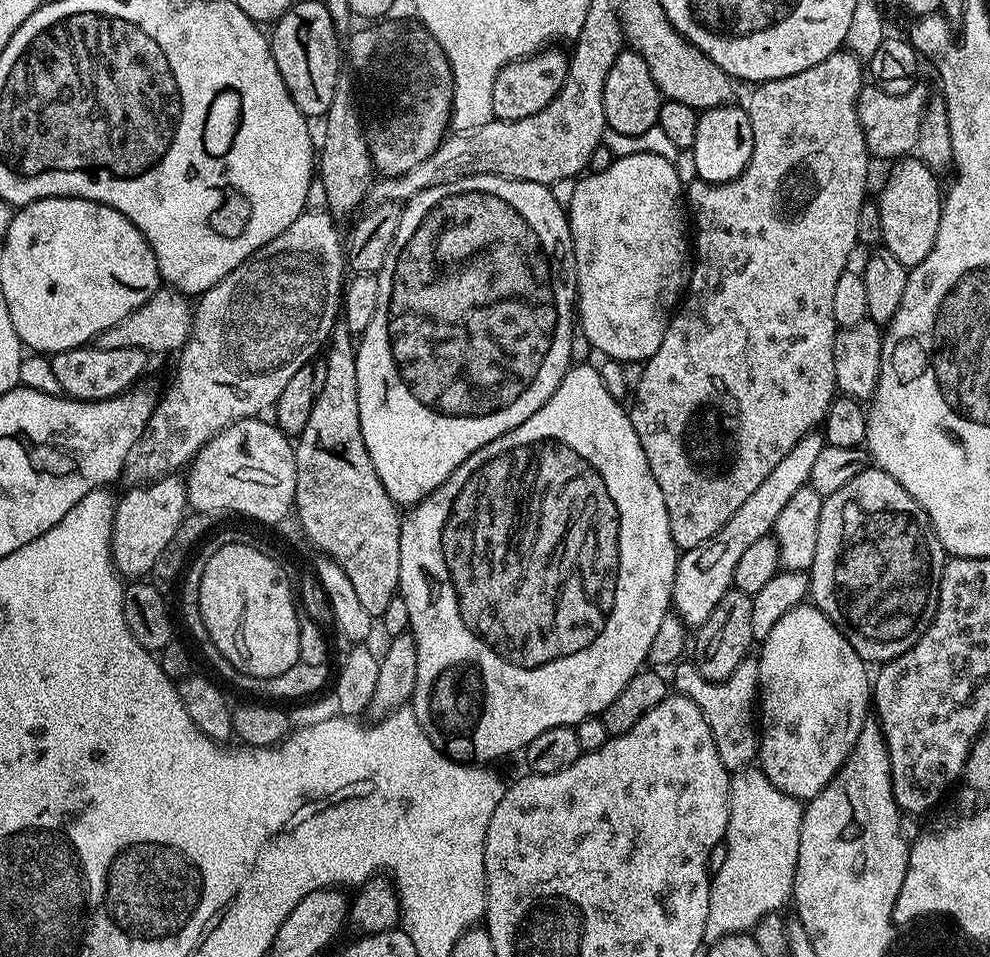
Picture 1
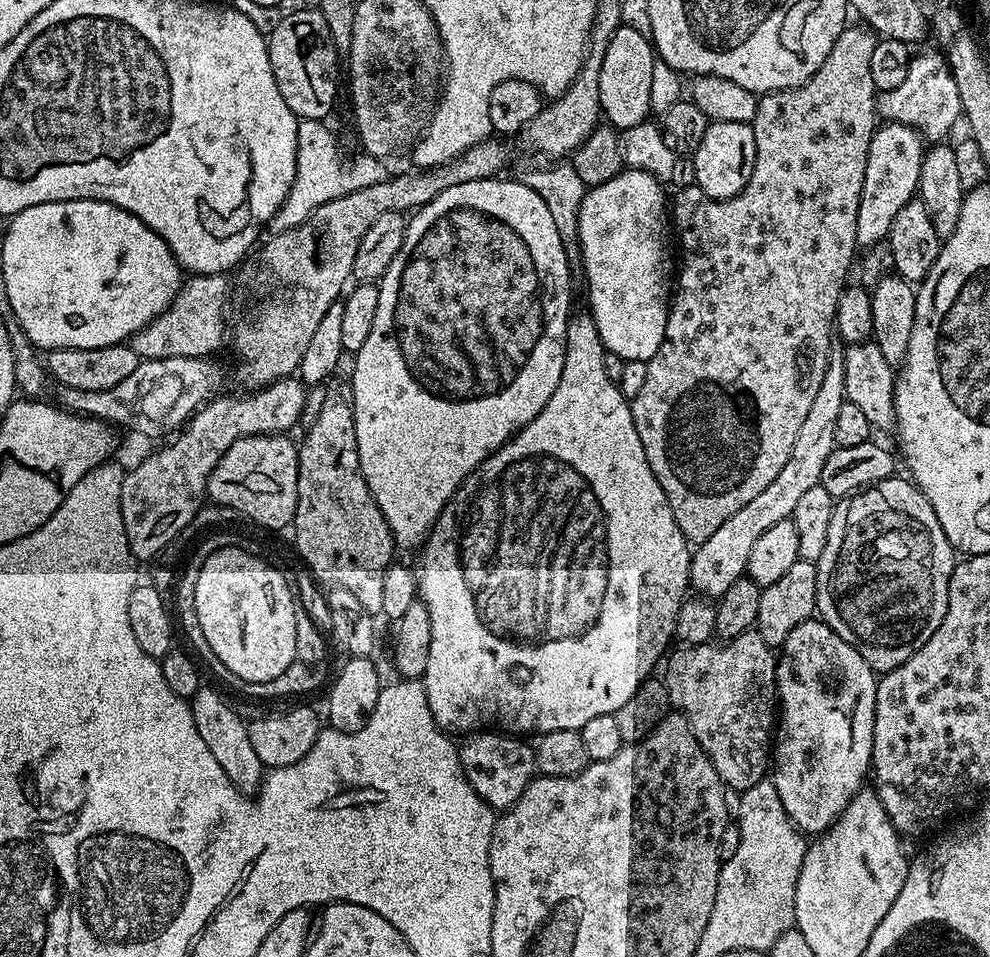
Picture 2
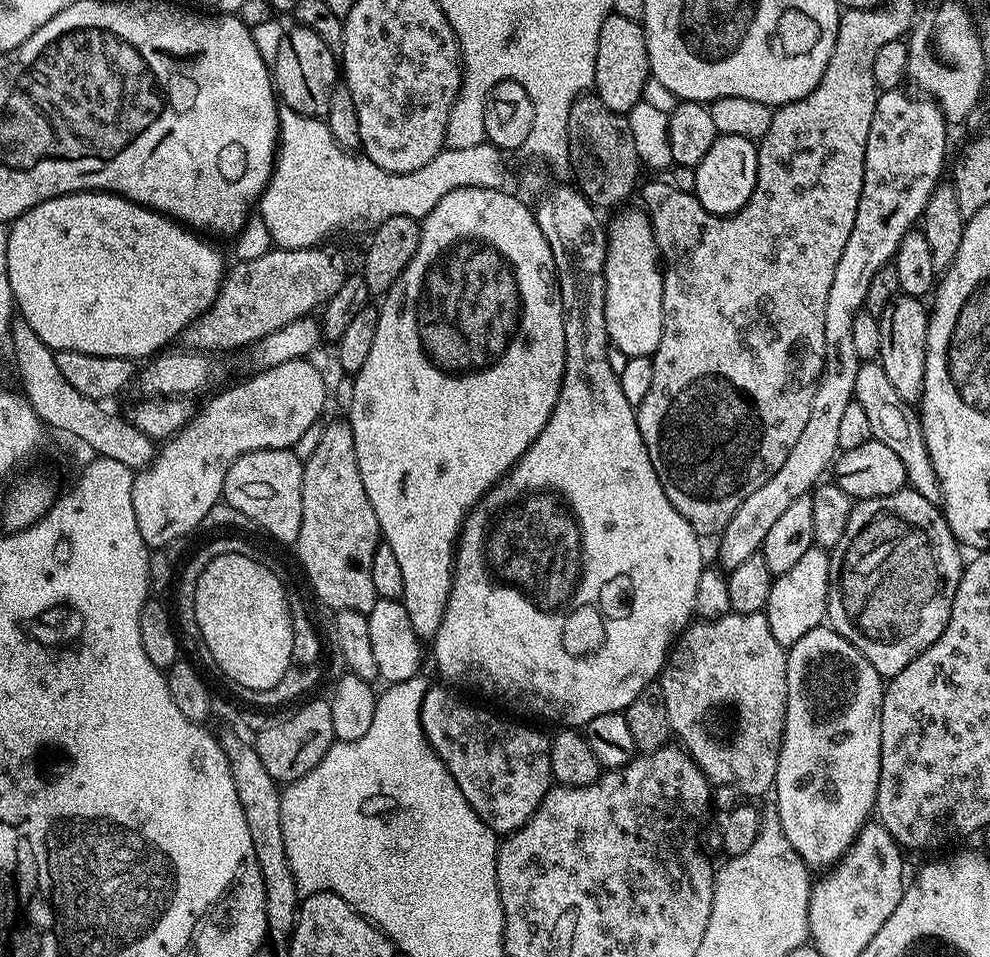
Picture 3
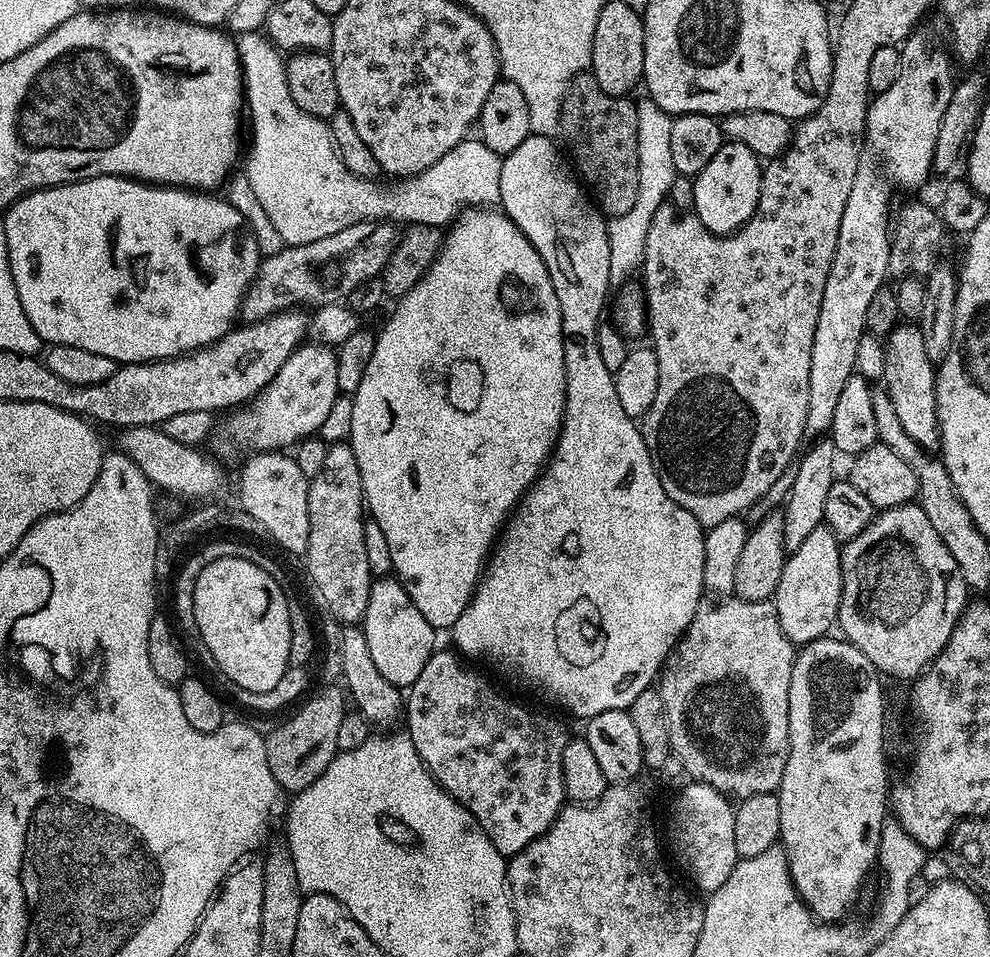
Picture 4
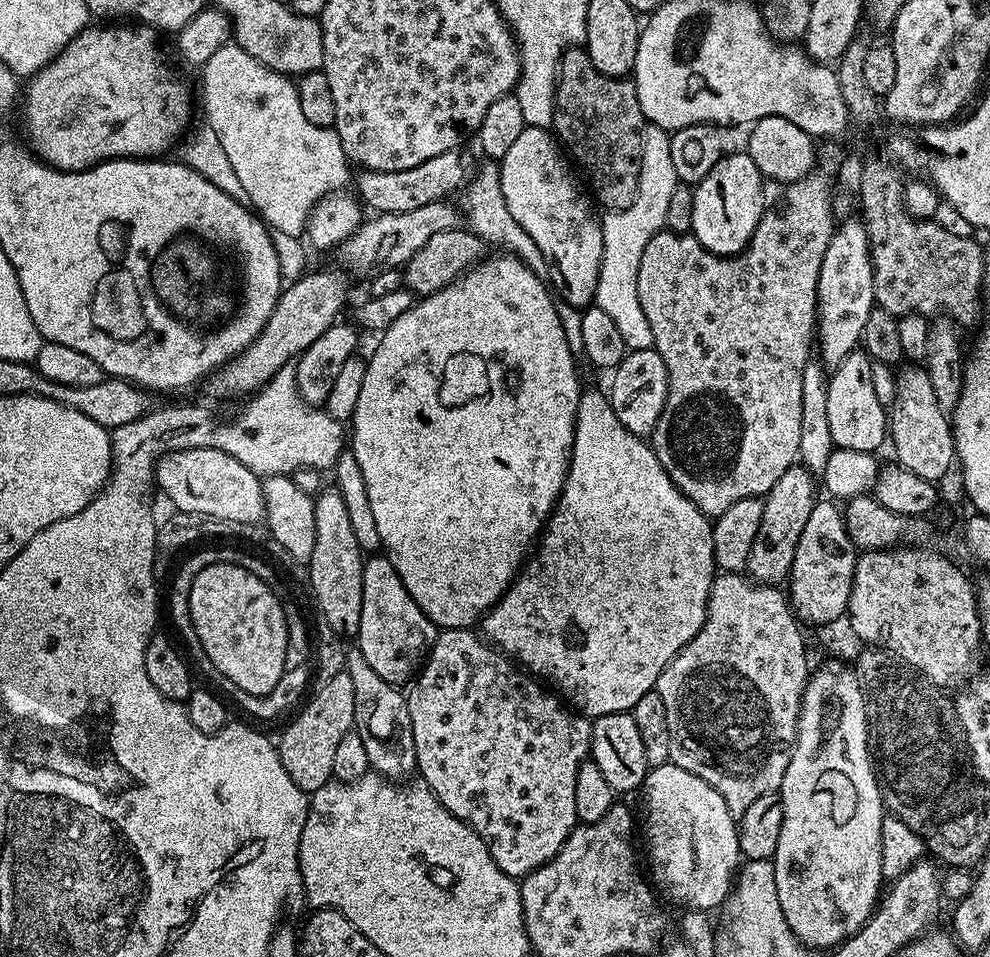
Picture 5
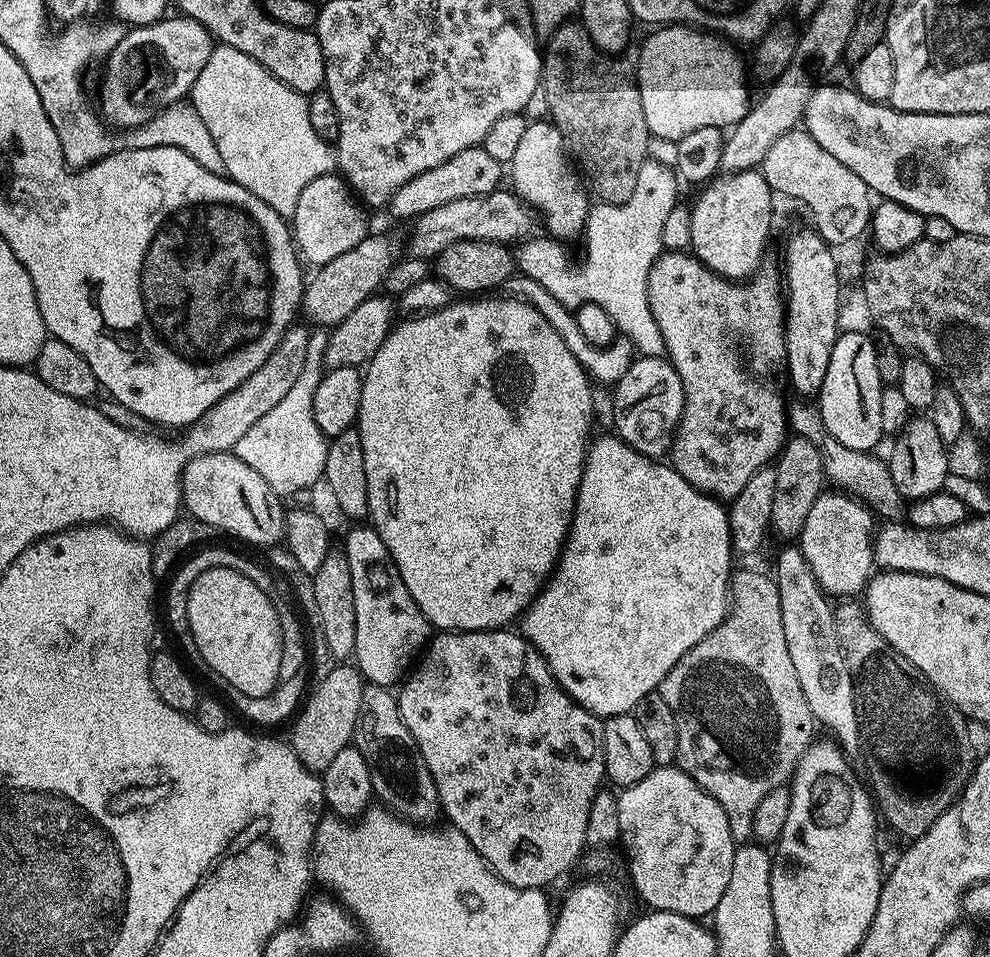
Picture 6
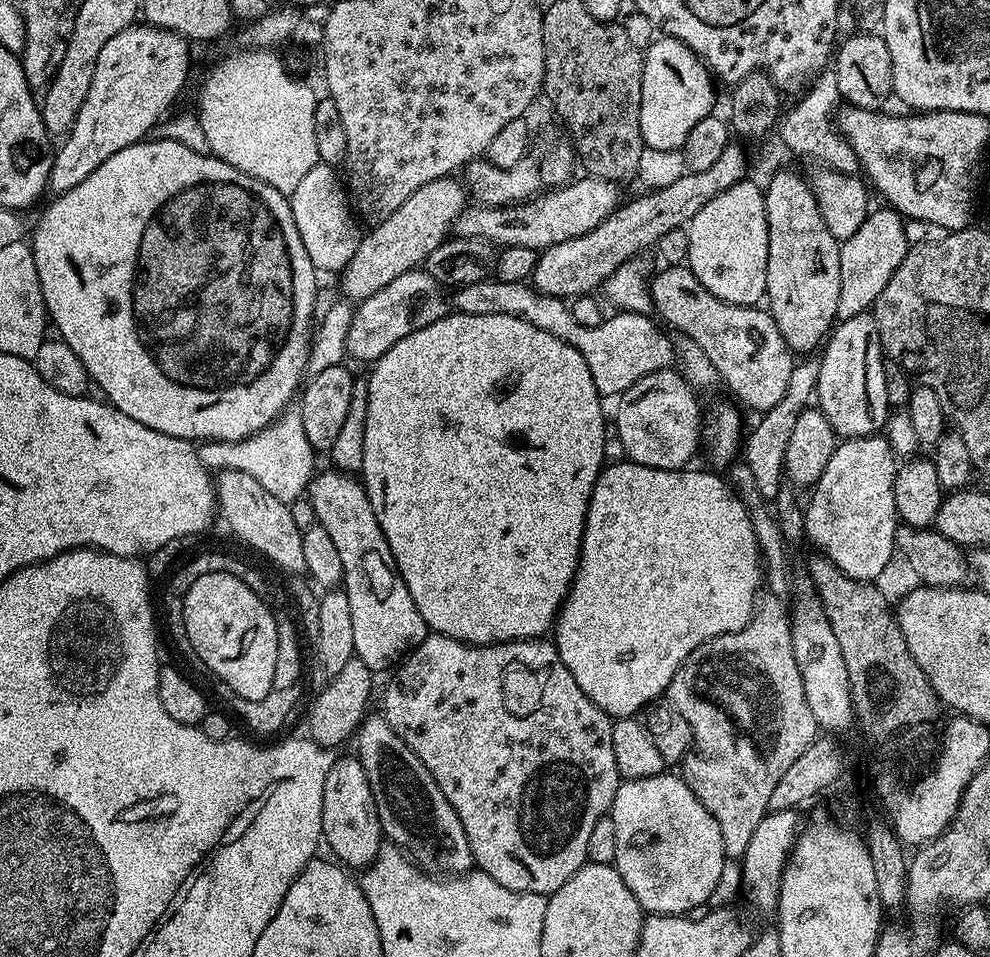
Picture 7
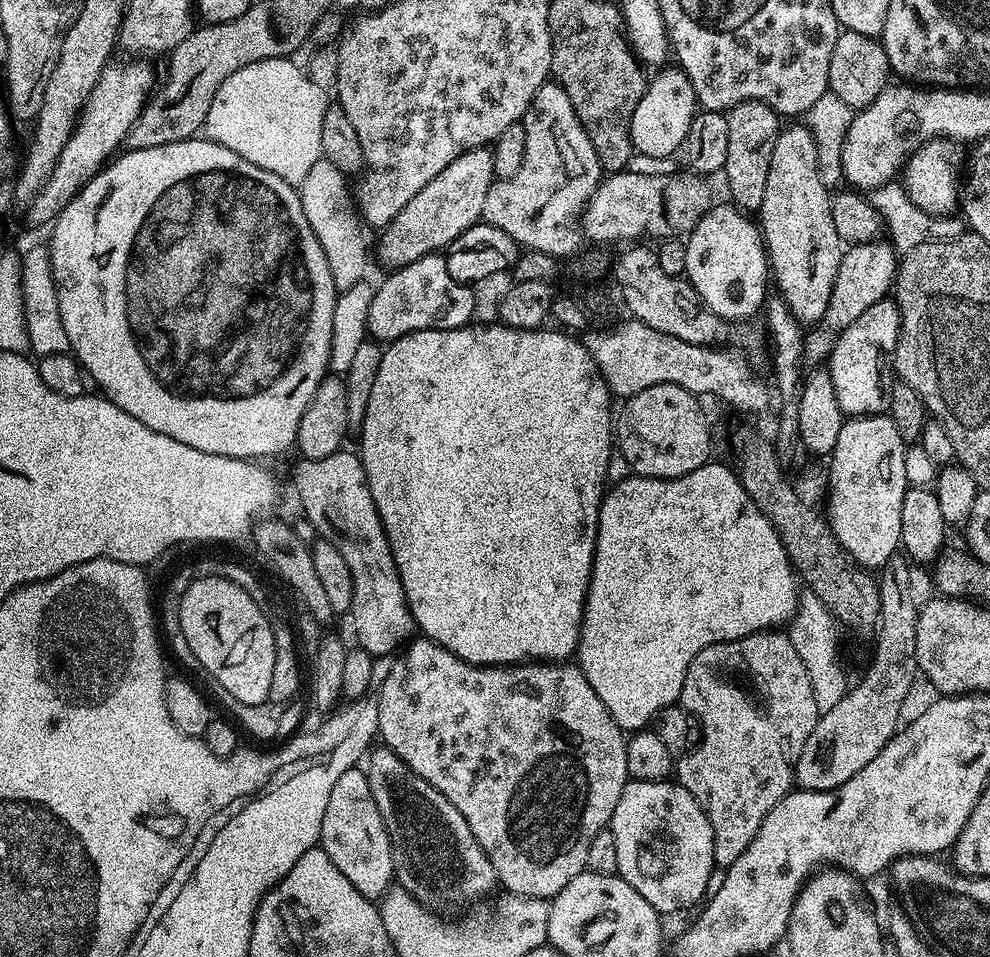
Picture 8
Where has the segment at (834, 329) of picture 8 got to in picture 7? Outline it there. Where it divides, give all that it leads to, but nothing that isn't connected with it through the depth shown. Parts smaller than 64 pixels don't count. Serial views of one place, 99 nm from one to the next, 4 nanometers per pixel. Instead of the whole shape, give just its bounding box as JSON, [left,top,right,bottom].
[743,210,909,502]

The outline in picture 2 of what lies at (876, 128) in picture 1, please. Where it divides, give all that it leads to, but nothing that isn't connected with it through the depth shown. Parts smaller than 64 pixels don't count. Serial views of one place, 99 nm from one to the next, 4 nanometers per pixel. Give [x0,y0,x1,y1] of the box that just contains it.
[876,50,962,142]

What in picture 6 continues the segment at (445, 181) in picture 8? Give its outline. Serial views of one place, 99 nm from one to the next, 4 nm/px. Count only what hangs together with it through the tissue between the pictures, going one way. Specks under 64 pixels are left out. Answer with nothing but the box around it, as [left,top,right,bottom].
[302,234,402,326]

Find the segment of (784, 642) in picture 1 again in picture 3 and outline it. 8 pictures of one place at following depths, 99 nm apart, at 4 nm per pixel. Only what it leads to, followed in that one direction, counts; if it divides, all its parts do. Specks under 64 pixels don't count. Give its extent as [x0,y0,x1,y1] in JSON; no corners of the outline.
[774,626,886,870]

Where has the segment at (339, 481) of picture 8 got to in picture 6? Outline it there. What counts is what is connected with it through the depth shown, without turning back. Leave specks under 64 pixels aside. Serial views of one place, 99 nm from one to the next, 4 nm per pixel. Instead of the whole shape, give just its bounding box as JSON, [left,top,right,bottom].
[342,526,430,689]

